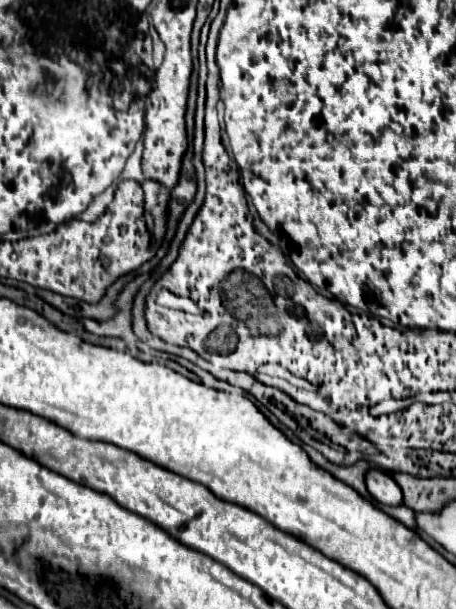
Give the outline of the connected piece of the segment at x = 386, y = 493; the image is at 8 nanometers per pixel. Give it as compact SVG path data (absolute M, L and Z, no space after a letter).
M371 468L365 474L365 484L369 494L383 504L391 504L391 506L399 506L401 502L401 488L397 488L397 482L393 480L393 476L389 472L383 472L379 468Z

